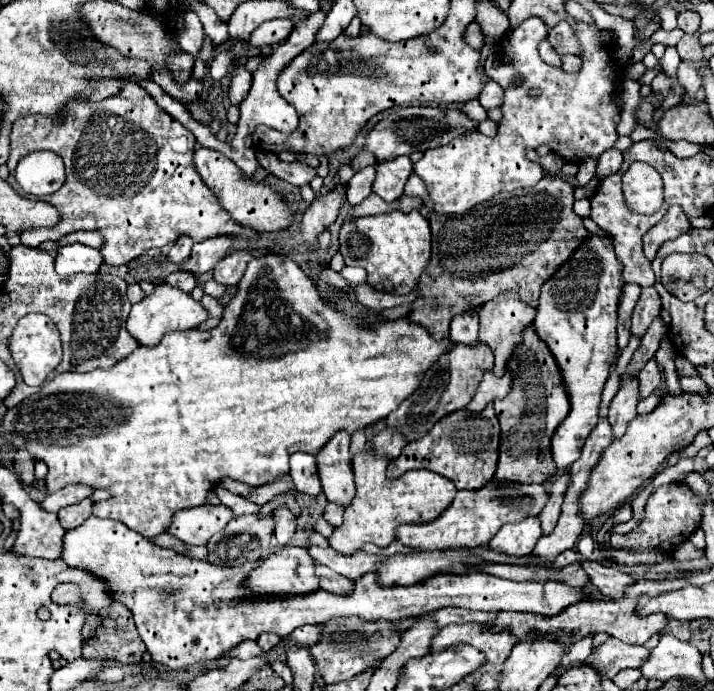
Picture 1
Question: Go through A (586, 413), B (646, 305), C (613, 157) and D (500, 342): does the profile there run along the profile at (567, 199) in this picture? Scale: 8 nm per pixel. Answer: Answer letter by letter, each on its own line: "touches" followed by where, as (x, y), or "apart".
A: touches (559, 267)
B: apart
C: apart
D: touches (509, 293)

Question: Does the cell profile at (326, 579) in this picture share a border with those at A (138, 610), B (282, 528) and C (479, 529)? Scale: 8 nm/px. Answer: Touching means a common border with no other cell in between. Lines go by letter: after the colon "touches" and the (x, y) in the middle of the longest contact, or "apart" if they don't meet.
A: touches (337, 593)
B: apart
C: apart

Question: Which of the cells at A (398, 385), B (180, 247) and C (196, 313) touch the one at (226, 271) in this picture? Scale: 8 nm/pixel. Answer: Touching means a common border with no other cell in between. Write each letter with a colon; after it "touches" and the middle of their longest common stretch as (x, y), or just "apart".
A: touches (245, 269)
B: apart
C: apart

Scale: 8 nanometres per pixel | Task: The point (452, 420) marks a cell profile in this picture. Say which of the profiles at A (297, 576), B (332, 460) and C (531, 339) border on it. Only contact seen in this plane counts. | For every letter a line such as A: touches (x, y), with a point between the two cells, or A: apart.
A: apart
B: apart
C: touches (499, 439)

